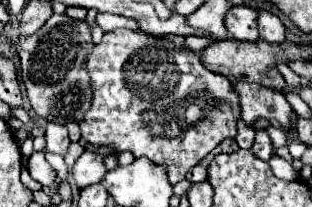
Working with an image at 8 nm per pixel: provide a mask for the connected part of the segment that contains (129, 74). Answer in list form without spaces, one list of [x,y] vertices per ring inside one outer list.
[[[115,29],[111,33],[105,33],[103,35],[103,41],[99,45],[93,47],[89,59],[87,59],[87,69],[89,69],[89,77],[91,77],[91,91],[93,91],[93,99],[91,99],[91,107],[89,111],[85,113],[85,119],[79,123],[81,127],[81,137],[89,143],[95,143],[95,145],[105,145],[109,149],[113,149],[115,153],[121,153],[121,151],[131,151],[135,157],[147,157],[151,159],[155,165],[161,165],[165,167],[167,171],[167,177],[169,177],[169,183],[175,185],[179,183],[185,173],[197,165],[205,155],[209,155],[223,139],[227,137],[235,137],[237,135],[237,121],[241,119],[241,105],[239,105],[239,95],[233,91],[231,83],[227,77],[221,77],[213,71],[207,71],[201,61],[199,61],[199,55],[191,49],[185,49],[185,47],[177,47],[173,41],[169,39],[159,39],[159,37],[151,37],[151,35],[145,35],[141,31],[131,31],[131,29]]]

